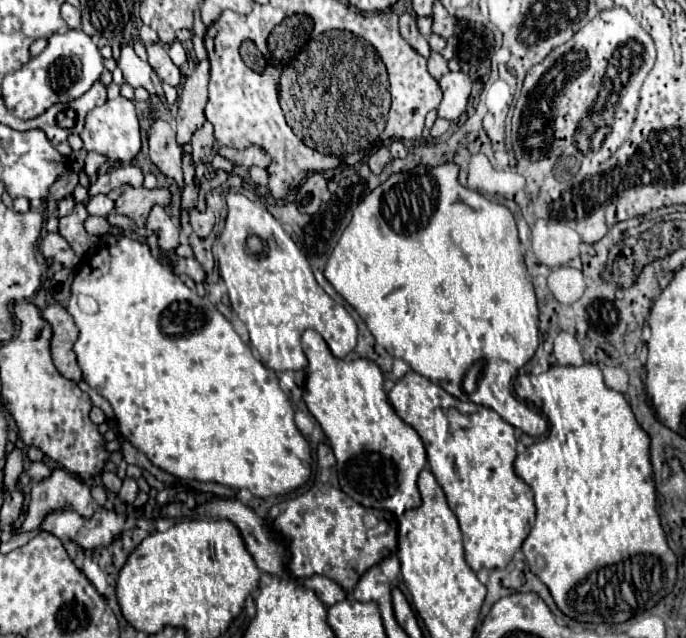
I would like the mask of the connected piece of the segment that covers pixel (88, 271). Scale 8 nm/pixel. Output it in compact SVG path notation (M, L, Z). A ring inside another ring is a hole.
M121 237L115 245L103 247L99 253L95 253L77 271L73 287L71 287L71 299L69 299L67 309L73 315L75 325L79 327L79 339L77 339L73 349L77 353L79 367L83 371L83 381L111 403L121 435L133 447L137 447L141 453L145 453L153 465L157 465L159 469L171 473L173 477L185 479L185 481L189 481L189 479L215 481L215 483L235 487L235 489L249 489L255 497L285 495L285 493L291 493L291 491L303 487L309 481L309 477L311 477L311 461L313 461L311 459L311 447L309 447L309 441L301 435L301 431L295 425L293 405L291 405L289 397L279 389L279 379L277 379L275 371L267 369L261 361L257 361L253 357L249 345L245 345L241 341L241 337L235 333L233 325L217 311L217 307L207 297L201 299L197 293L193 293L171 269L163 267L153 257L153 253L151 253L151 249L147 245L143 245L139 241L133 241L133 239L127 239L127 237ZM79 295L87 295L87 297L95 299L99 303L97 313L89 315L89 313L81 311L81 307L77 303Z

